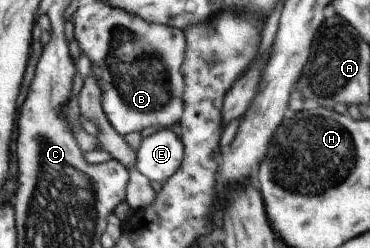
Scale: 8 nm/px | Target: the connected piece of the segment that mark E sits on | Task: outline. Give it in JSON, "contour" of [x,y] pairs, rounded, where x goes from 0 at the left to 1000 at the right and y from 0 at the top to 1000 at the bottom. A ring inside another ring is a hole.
{"contour":[[[441,516],[381,569],[370,617],[370,681],[408,730],[443,742],[489,681],[497,609],[492,548],[459,516]]]}

